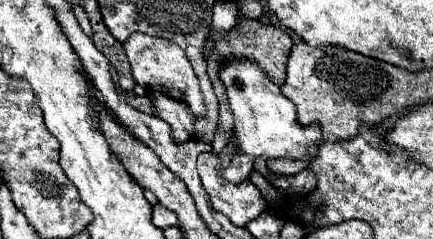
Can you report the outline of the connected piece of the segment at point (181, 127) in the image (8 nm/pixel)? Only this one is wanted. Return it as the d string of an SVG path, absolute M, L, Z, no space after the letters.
M149 92L149 98L155 106L155 114L171 124L175 142L185 142L195 136L193 134L193 114L191 114L191 110L187 110L187 106L183 102L177 102L177 100L173 100L165 94L157 94L157 92Z

